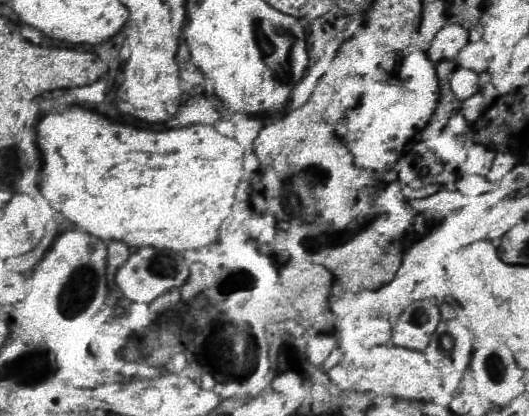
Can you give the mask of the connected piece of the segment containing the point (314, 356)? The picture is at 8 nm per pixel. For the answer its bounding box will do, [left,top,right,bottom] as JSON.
[306,335,336,365]

